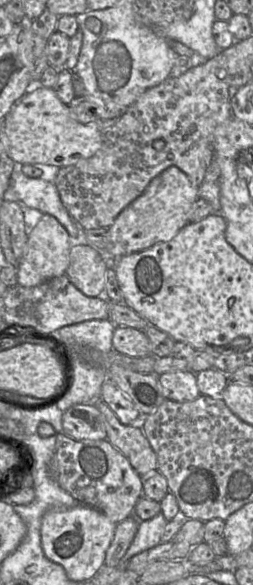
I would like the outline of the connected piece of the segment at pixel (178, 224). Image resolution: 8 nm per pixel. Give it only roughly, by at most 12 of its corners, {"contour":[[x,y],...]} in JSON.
{"contour":[[178,167],[153,178],[109,227],[123,257],[190,223],[198,187]]}

